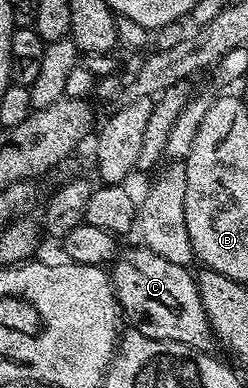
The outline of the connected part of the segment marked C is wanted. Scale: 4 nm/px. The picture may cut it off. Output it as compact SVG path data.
M137 244L134 250L123 250L112 259L111 281L128 325L151 340L178 342L192 346L194 350L205 350L214 345L209 317L199 300L194 271L189 266L171 264L171 260L155 256L155 252L148 250L144 244Z

